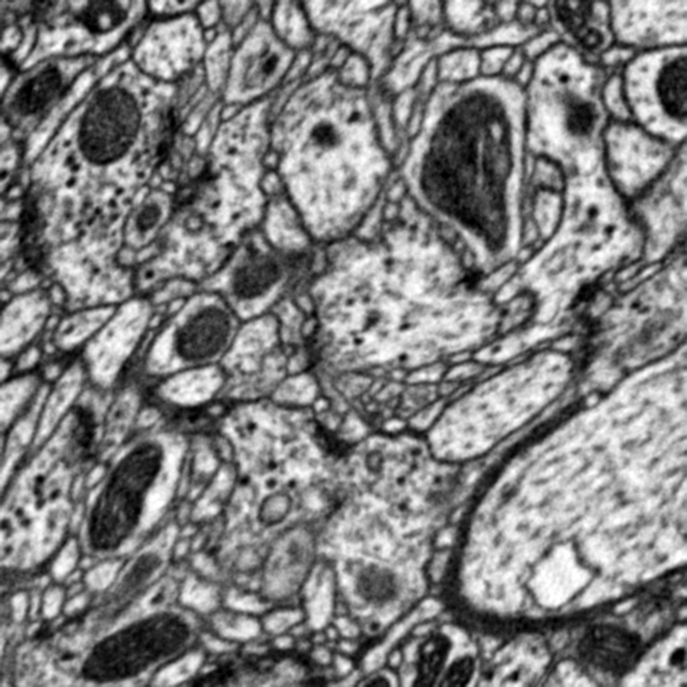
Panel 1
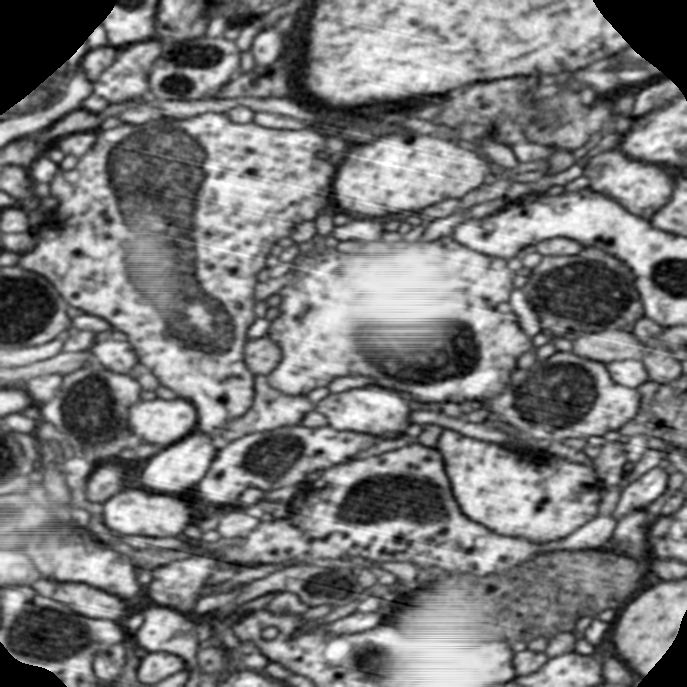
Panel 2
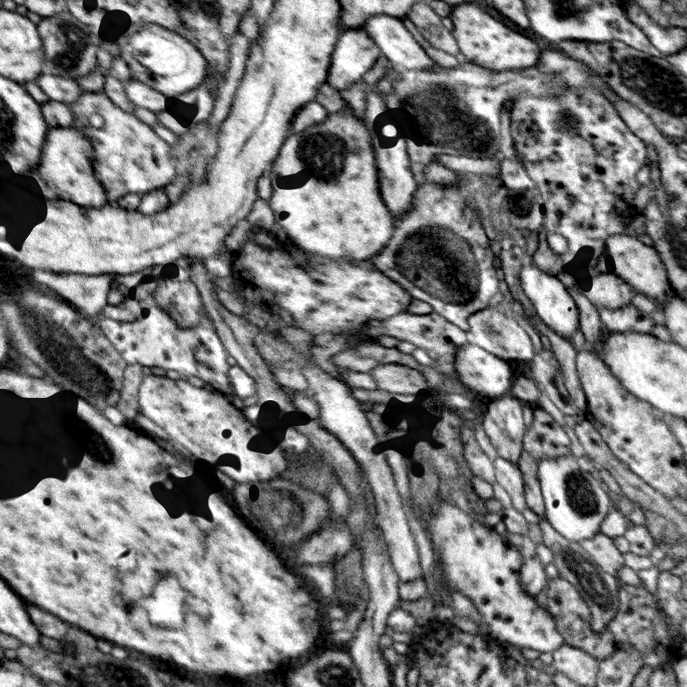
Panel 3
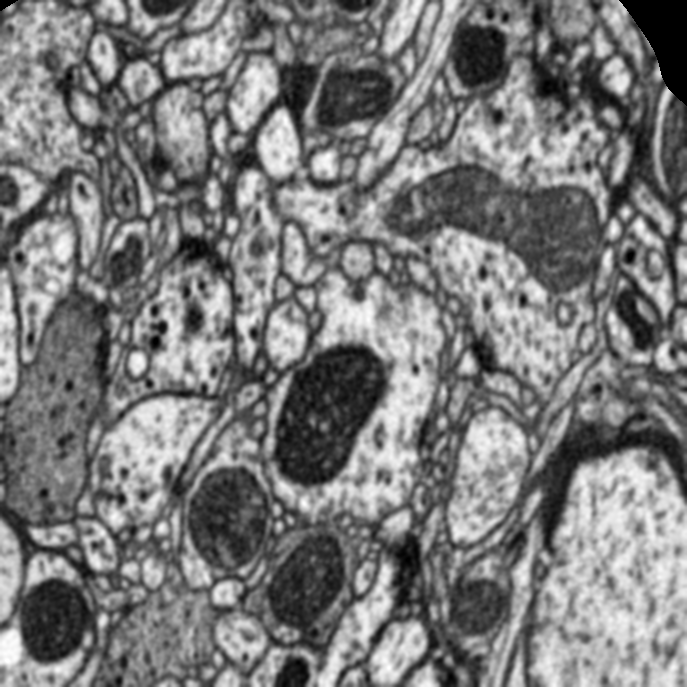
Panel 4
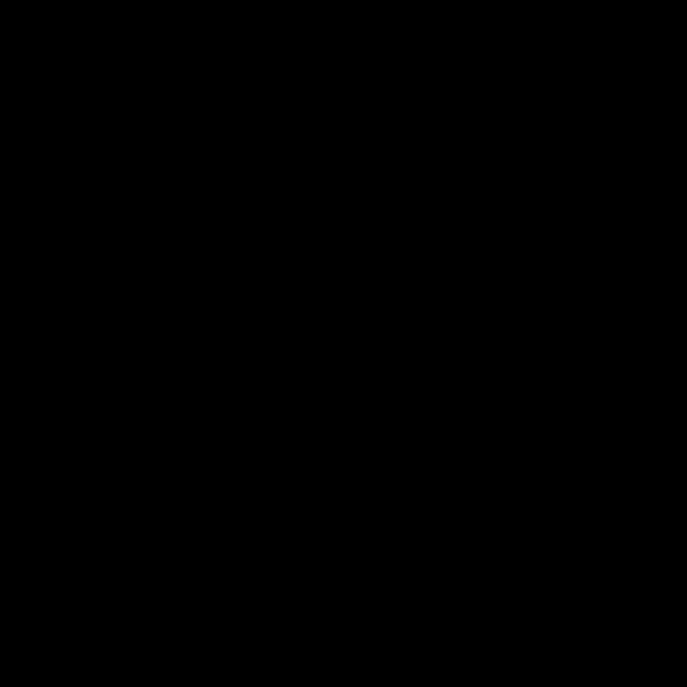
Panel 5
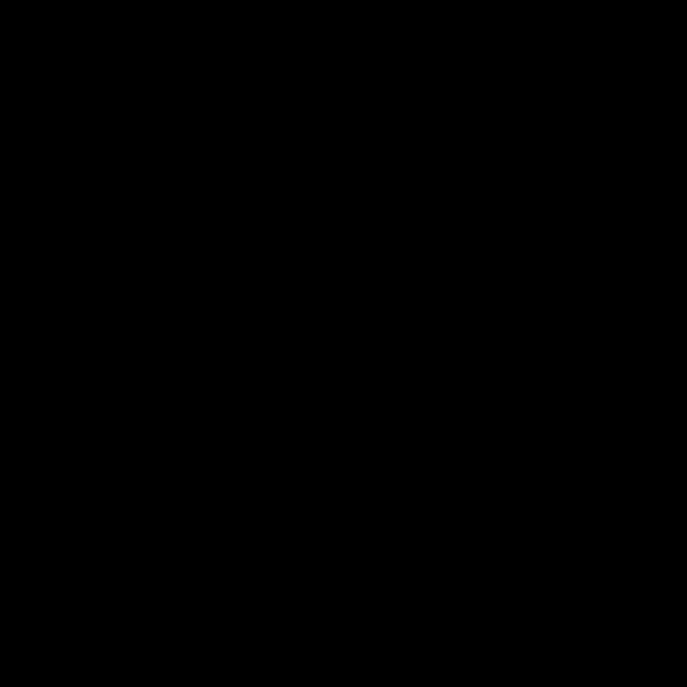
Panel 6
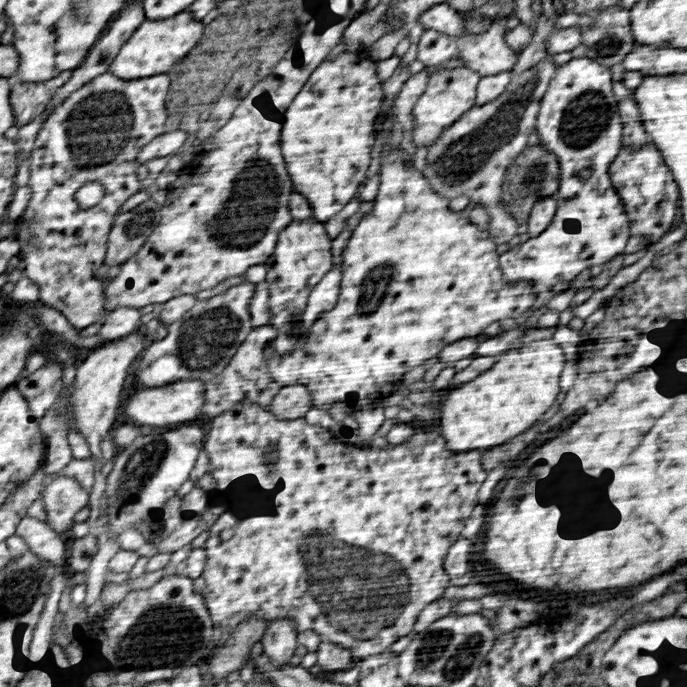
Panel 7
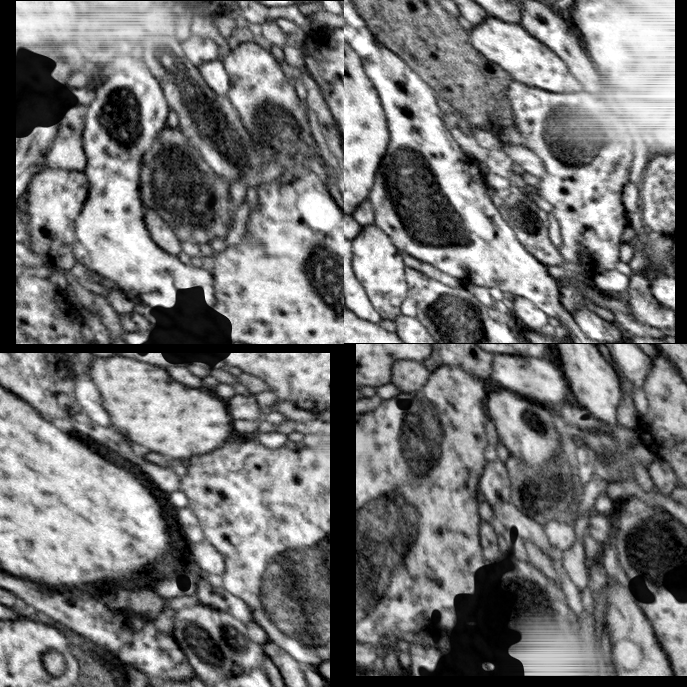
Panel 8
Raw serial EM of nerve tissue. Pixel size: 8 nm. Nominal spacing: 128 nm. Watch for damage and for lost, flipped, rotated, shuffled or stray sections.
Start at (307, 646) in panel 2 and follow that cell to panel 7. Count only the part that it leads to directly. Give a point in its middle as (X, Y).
(93, 136)

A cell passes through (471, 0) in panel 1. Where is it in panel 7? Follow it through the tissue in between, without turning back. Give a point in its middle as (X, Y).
(441, 19)

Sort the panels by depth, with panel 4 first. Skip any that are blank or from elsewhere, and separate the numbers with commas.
4, 2, 8, 7, 1, 3

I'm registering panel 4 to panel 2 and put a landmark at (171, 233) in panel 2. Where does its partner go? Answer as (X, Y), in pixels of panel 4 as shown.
(497, 221)

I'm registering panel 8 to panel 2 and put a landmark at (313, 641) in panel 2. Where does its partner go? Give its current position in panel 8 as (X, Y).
(577, 194)

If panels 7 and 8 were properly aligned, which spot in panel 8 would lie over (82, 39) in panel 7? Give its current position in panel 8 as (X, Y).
(608, 58)

